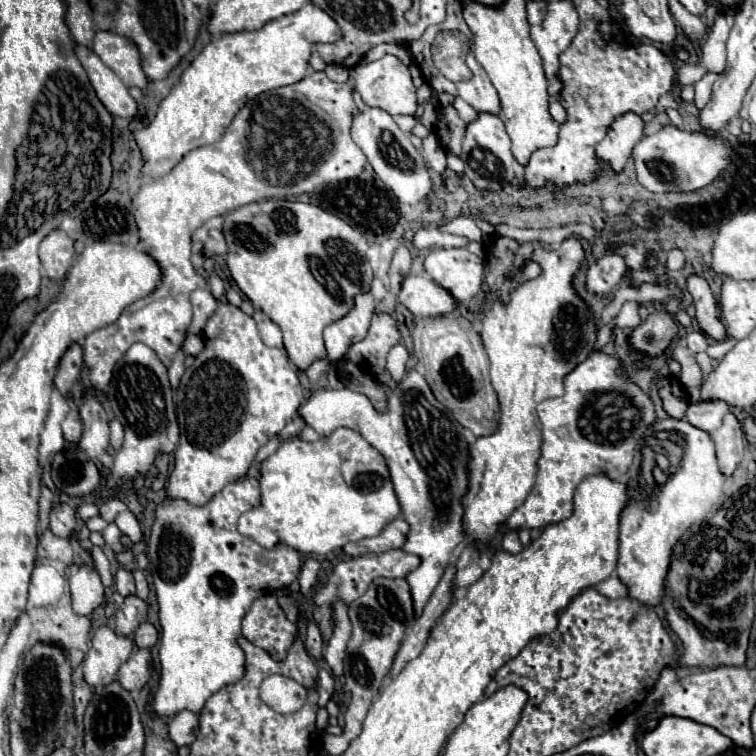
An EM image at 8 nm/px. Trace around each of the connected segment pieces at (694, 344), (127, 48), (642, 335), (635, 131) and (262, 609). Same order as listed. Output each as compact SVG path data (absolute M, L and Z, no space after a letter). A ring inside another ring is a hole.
M692 331L688 333L688 349L692 353L700 353L700 351L706 351L708 347L708 341L706 341L706 335L700 333L700 331Z
M98 31L94 35L92 49L102 59L102 63L122 79L126 87L144 89L148 85L148 79L140 65L138 47L130 39L112 31Z
M650 313L648 319L632 331L630 343L634 349L654 357L662 355L678 333L678 323L668 313Z
M634 113L620 115L612 125L604 141L596 145L596 157L604 161L614 173L622 173L634 145L642 139L642 119Z
M276 595L256 599L242 621L242 635L252 645L268 651L272 659L284 659L296 633L298 625L288 621L284 611L280 611Z

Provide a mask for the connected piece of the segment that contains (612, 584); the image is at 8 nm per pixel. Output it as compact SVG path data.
M610 577L602 583L596 585L596 591L600 591L600 595L608 597L608 599L618 599L618 597L624 597L628 593L628 589L620 583L618 577Z

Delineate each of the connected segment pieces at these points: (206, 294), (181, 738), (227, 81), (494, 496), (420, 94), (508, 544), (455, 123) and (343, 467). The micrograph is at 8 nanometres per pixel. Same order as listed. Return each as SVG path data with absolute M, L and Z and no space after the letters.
M196 289L196 291L192 291L190 301L192 301L194 315L192 315L192 323L188 327L188 333L202 335L202 329L204 329L208 317L216 311L216 299L212 297L212 293L208 289Z
M180 711L178 715L174 715L172 719L168 719L168 731L170 731L170 739L182 747L182 745L190 745L196 735L194 735L194 727L198 727L198 715L192 711Z
M306 3L292 15L268 21L256 31L224 33L212 39L204 51L182 73L178 85L160 103L154 121L136 131L138 147L146 159L142 173L160 177L168 173L188 151L216 143L234 115L256 95L298 83L306 77L308 59L316 43L342 39L338 23L314 3Z
M568 237L562 241L560 249L550 249L542 243L522 243L520 249L514 253L514 267L522 269L524 263L534 261L540 265L542 273L536 279L522 281L516 285L514 291L510 291L510 299L494 301L490 311L482 319L482 341L486 347L486 353L490 357L490 377L494 391L498 393L498 401L502 407L502 419L498 433L490 437L478 437L476 443L470 447L470 489L462 497L464 505L464 529L480 543L486 543L494 537L500 523L504 523L510 513L524 503L528 497L528 491L532 489L536 481L538 471L538 459L540 459L540 447L542 447L542 425L536 415L536 405L550 397L564 395L564 375L574 371L588 355L594 353L596 343L596 331L598 321L584 299L578 297L578 293L572 287L572 277L584 263L584 249L576 237Z
M422 83L422 85L418 87L418 91L416 91L416 97L418 97L418 111L416 111L416 115L414 115L416 121L420 121L422 111L424 111L424 105L428 103L428 99L430 99L432 95L434 95L434 91L432 91L432 87L430 87L428 83Z
M508 531L508 533L504 535L502 547L504 547L508 553L520 553L520 551L522 551L522 543L520 543L520 539L518 539L518 533L516 533L516 531Z
M446 105L438 111L438 121L434 130L441 146L448 155L462 153L462 139L464 139L466 123L458 117L452 105Z
M346 427L336 429L318 443L306 443L298 437L284 441L282 447L262 463L260 473L262 505L240 517L238 531L266 549L272 549L276 543L284 541L300 553L326 555L334 549L342 549L346 543L380 535L390 521L400 517L400 503L394 493L384 457L372 445L368 445L358 431Z

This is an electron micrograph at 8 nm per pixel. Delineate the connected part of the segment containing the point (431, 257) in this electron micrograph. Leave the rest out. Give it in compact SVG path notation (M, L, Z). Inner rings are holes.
M466 247L430 251L424 259L424 269L458 301L470 301L484 279L484 261Z

